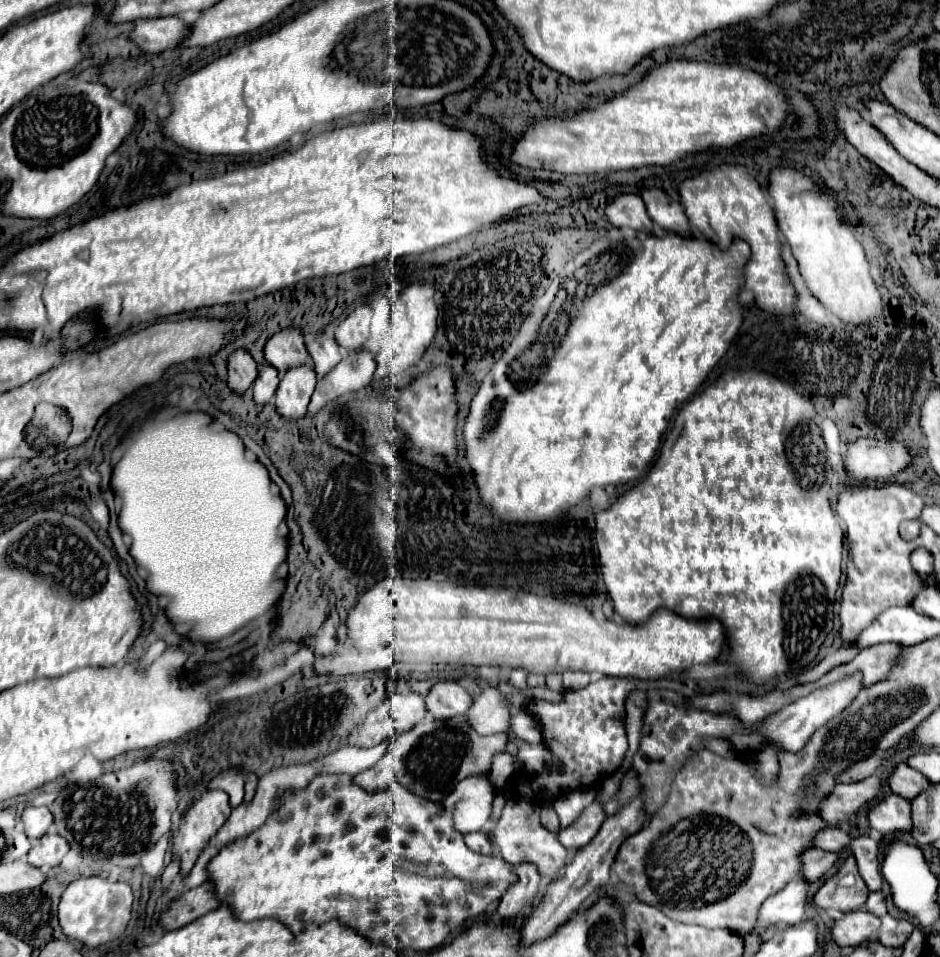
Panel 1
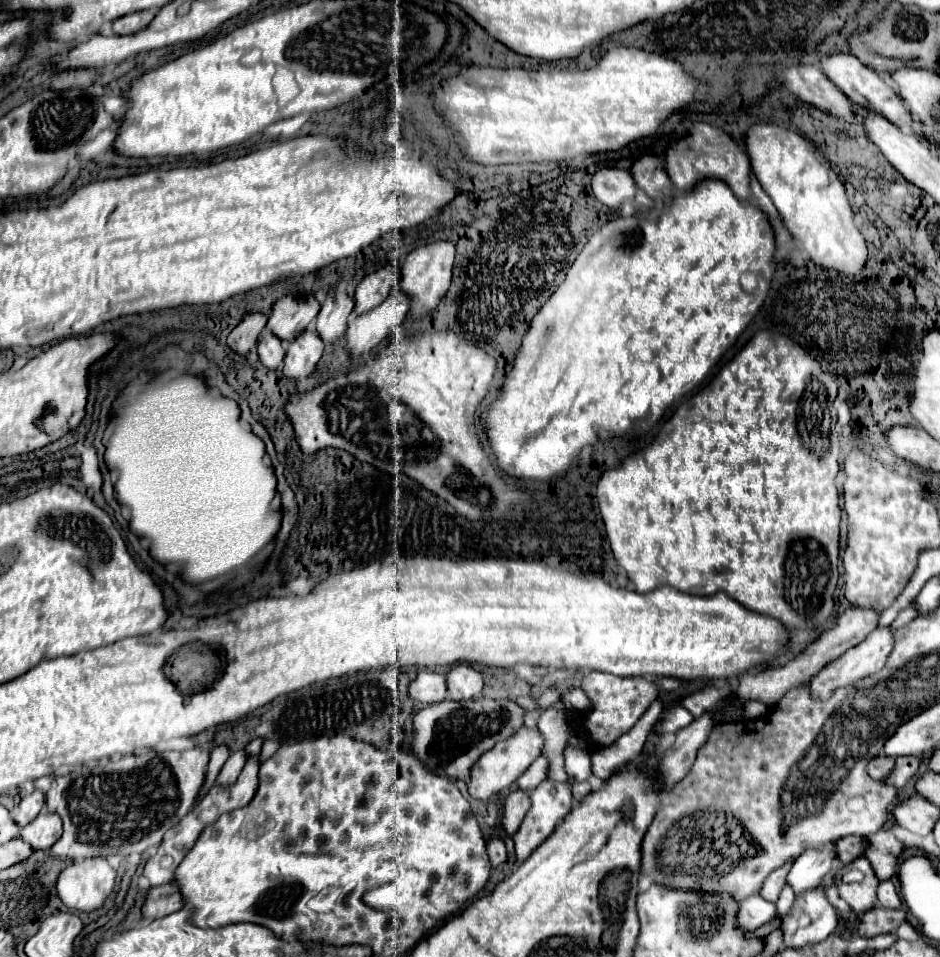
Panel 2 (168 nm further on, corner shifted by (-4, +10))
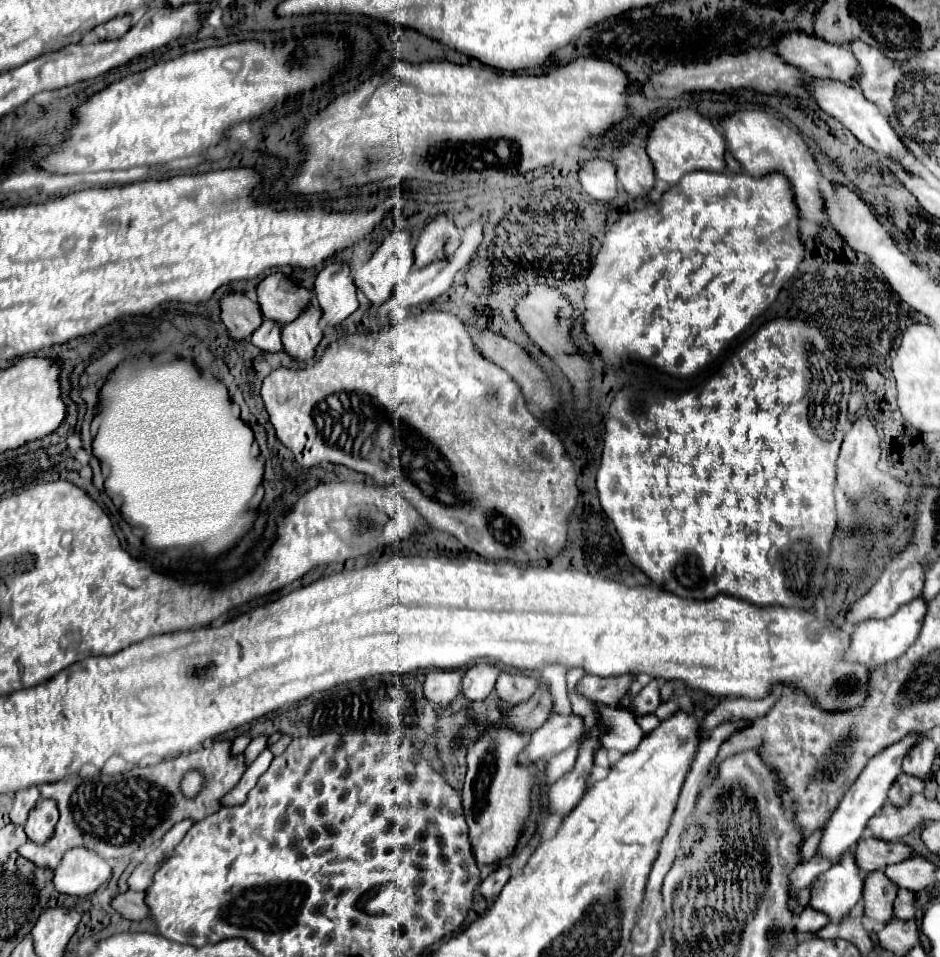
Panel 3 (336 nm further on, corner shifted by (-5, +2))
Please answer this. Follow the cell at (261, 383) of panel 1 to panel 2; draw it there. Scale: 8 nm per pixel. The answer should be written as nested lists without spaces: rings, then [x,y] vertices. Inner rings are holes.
[[[265,333],[265,335],[259,339],[257,353],[259,353],[259,361],[261,361],[267,369],[271,369],[271,371],[275,371],[275,369],[279,369],[279,367],[283,365],[285,349],[283,349],[281,341],[279,341],[275,335],[271,335],[271,333]]]

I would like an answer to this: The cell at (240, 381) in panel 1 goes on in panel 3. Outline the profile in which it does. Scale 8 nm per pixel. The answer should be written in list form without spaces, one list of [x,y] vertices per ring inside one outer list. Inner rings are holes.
[[[226,293],[220,297],[220,317],[228,327],[230,337],[248,339],[262,321],[258,303],[250,301],[244,293]]]

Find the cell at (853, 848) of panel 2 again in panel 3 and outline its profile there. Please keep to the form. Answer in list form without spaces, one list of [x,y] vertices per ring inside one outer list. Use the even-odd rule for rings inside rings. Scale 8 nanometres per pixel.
[[[864,837],[856,845],[858,865],[864,873],[872,873],[876,869],[884,869],[892,863],[906,861],[914,857],[914,849],[900,841],[882,841],[876,837]]]

